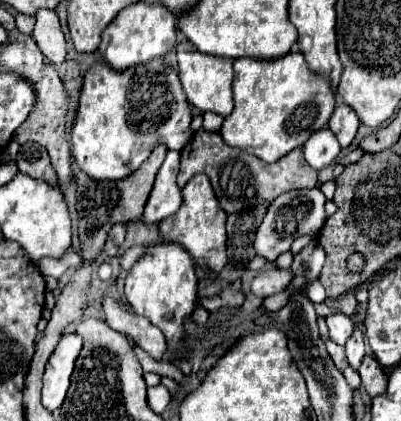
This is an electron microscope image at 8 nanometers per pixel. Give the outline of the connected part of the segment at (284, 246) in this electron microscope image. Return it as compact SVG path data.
M300 188L300 190L290 190L282 196L278 196L270 204L262 224L256 230L256 238L254 238L256 254L268 262L274 262L278 258L278 254L290 250L290 244L296 236L302 236L302 234L316 236L318 230L322 228L322 224L326 222L324 202L326 202L326 198L320 192L320 188Z

